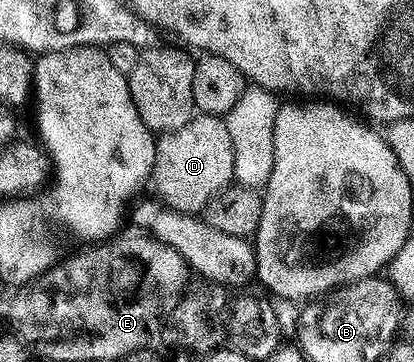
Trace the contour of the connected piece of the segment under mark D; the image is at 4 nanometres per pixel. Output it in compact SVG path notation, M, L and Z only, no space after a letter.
M197 113L183 129L166 131L157 139L151 183L157 186L156 194L165 206L184 215L200 216L213 196L234 182L234 169L235 149L224 118Z

